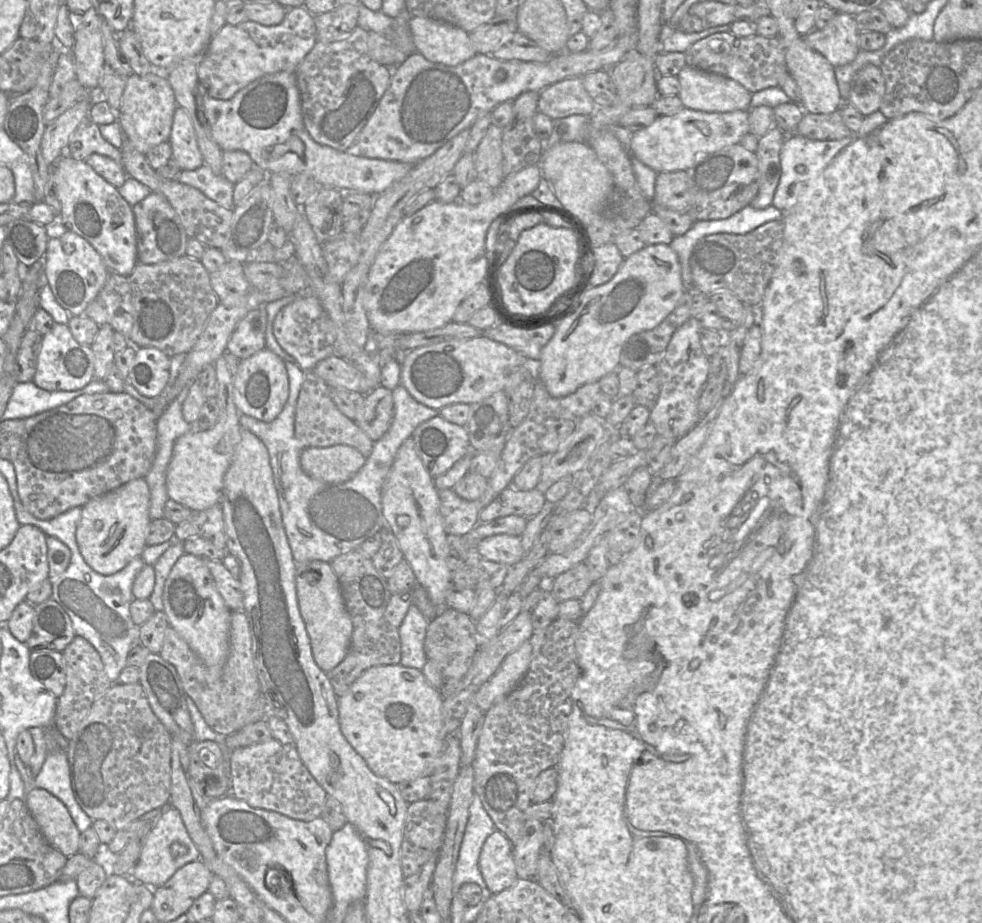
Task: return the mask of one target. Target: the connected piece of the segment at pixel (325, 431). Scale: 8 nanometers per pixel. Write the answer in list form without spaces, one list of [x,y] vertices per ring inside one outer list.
[[[307,371],[298,397],[295,416],[295,437],[303,450],[309,447],[349,445],[367,458],[373,450],[374,441],[335,405],[330,395],[331,387],[313,371]]]

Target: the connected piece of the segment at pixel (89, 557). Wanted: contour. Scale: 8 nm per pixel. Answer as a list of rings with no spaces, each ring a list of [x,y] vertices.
[[[144,478],[131,480],[87,502],[76,529],[76,541],[85,562],[102,575],[112,575],[140,557],[147,546],[149,508],[150,490]]]

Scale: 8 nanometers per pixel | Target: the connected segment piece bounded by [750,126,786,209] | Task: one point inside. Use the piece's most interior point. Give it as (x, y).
(769, 146)

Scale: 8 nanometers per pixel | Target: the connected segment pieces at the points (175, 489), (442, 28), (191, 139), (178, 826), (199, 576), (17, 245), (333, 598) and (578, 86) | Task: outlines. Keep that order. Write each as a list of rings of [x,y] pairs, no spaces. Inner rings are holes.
[[[224,356],[214,363],[217,377],[216,399],[220,408],[216,425],[201,431],[192,429],[174,443],[172,458],[166,472],[168,497],[192,511],[202,511],[220,504],[223,479],[227,472],[237,444],[241,440],[240,412],[234,402],[233,376]]]
[[[414,16],[409,20],[409,27],[416,52],[431,62],[456,66],[476,54],[469,33],[457,26]]]
[[[180,106],[175,109],[168,141],[172,147],[172,158],[181,170],[195,170],[204,163],[191,118]]]
[[[169,806],[149,832],[140,857],[129,872],[129,877],[150,888],[157,888],[165,884],[178,869],[199,858],[200,853],[186,830],[180,812]]]
[[[184,553],[173,565],[163,589],[163,605],[171,626],[189,645],[196,656],[211,668],[224,666],[229,653],[230,618],[232,611],[216,588],[214,578],[202,558]]]
[[[19,217],[6,227],[7,239],[11,241],[21,268],[29,268],[44,259],[49,241],[45,225],[29,217]]]
[[[312,560],[296,562],[295,579],[299,609],[310,637],[314,660],[320,669],[328,672],[347,655],[353,632],[338,578],[329,563]]]
[[[569,77],[539,92],[538,111],[551,119],[569,115],[591,116],[596,105],[583,86],[582,77]]]

